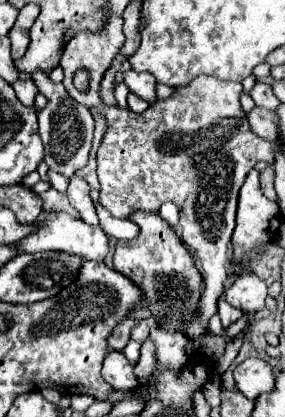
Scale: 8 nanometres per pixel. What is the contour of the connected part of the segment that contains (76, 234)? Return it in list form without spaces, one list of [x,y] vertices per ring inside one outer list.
[[[50,212],[48,220],[44,222],[42,230],[36,234],[30,234],[26,238],[16,243],[18,253],[30,252],[48,252],[48,250],[56,250],[56,252],[70,252],[70,254],[78,254],[84,260],[94,260],[94,262],[104,262],[106,254],[108,254],[108,236],[100,226],[90,226],[78,218],[72,218],[64,212]]]

